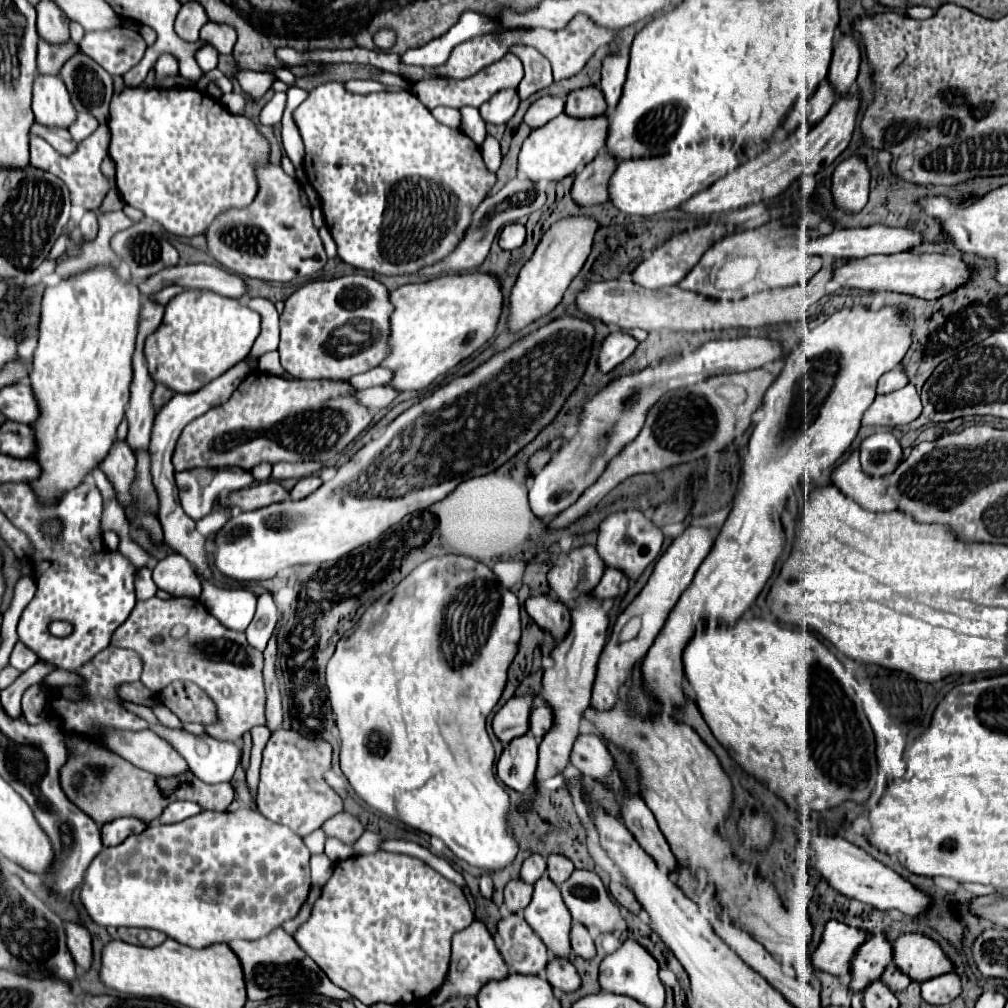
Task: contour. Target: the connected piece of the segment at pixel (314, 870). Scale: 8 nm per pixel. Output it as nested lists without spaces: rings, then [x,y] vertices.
[[[325,853],[311,855],[311,879],[313,879],[313,887],[323,887],[331,875],[333,875],[333,861]]]

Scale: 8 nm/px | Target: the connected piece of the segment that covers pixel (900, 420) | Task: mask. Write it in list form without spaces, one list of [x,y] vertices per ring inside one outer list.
[[[909,383],[907,387],[877,395],[873,405],[865,411],[861,425],[879,425],[879,427],[895,427],[915,421],[921,415],[921,399],[917,389]]]

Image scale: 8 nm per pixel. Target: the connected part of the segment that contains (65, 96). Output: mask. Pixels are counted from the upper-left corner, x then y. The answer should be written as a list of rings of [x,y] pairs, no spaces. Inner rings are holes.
[[[37,75],[33,85],[33,115],[35,123],[45,127],[69,129],[77,119],[65,83],[53,75]]]

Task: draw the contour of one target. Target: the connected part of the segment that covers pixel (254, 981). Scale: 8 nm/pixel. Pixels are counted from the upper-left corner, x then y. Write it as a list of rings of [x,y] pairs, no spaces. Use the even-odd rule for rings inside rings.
[[[283,929],[273,931],[271,935],[257,939],[257,941],[231,941],[229,947],[237,953],[243,963],[245,983],[247,983],[247,997],[251,1001],[263,1001],[273,995],[287,995],[299,991],[311,991],[325,995],[335,1001],[351,1001],[351,995],[337,985],[319,969],[319,965],[295,943],[295,939],[285,933]]]

